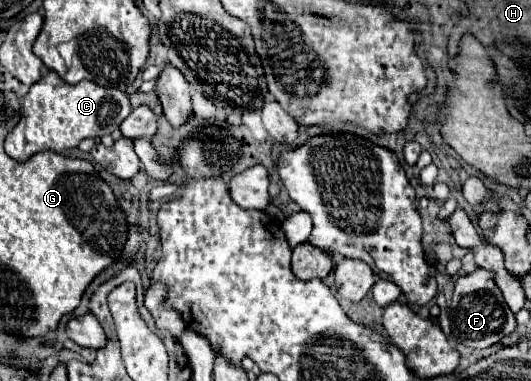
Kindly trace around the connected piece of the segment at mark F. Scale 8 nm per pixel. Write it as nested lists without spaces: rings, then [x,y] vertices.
[[[475,269],[473,273],[463,275],[455,281],[449,319],[451,319],[453,339],[471,349],[487,349],[499,343],[503,337],[507,337],[515,327],[513,311],[505,305],[503,295],[493,279],[493,273],[485,269]]]

